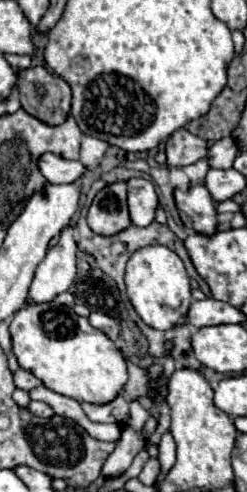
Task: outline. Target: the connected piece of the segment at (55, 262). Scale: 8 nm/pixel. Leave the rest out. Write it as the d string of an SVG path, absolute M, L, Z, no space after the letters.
M67 226L61 232L59 244L47 250L47 256L35 270L35 278L29 288L29 304L53 302L57 294L69 290L75 280L77 244L73 240L73 230Z

